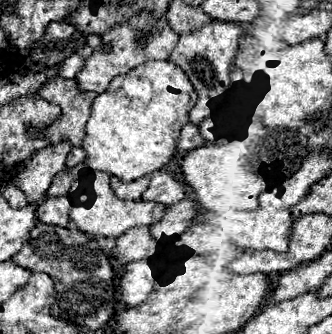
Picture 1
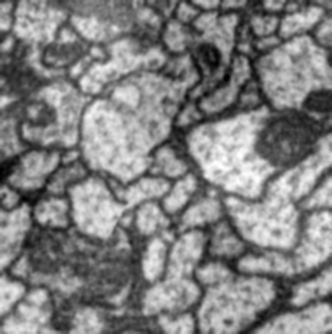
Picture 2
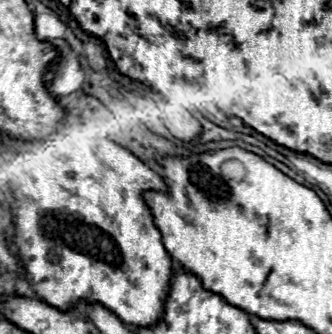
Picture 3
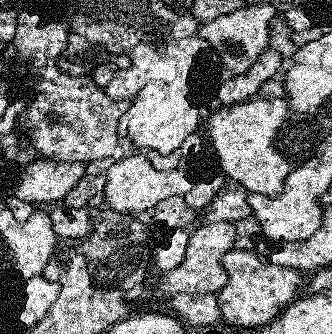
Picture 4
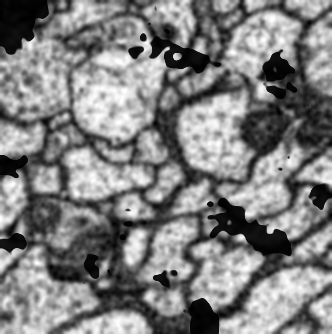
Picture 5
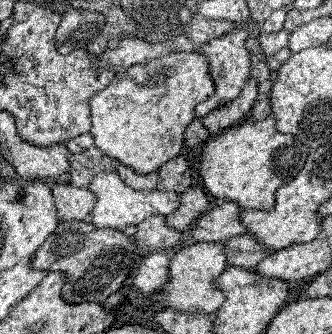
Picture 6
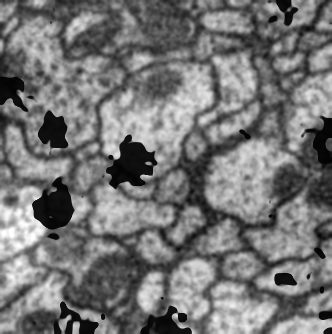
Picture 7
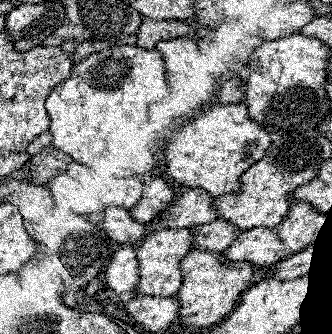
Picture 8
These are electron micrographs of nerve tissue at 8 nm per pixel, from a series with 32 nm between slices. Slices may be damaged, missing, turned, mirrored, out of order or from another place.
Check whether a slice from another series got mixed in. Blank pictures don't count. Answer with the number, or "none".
3

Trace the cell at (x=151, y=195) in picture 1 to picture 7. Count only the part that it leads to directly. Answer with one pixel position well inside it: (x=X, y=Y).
(x=175, y=189)

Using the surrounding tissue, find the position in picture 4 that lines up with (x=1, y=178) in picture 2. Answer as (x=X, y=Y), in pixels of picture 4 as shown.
(x=11, y=191)

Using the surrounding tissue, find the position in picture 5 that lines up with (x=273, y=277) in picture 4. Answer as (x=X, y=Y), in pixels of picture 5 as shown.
(x=234, y=261)

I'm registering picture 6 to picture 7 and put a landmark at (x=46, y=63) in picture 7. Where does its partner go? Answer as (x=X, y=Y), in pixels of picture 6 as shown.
(x=41, y=57)

